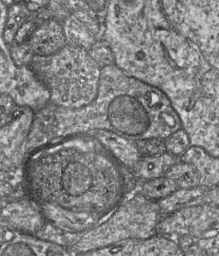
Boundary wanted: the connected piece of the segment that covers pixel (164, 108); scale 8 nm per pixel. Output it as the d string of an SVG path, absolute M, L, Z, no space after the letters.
M115 64L102 67L95 100L81 108L65 108L48 103L34 114L33 122L26 139L26 152L38 145L73 135L85 135L97 130L108 130L131 141L150 138L166 139L182 128L181 120L171 105L167 95L134 77L128 76Z

